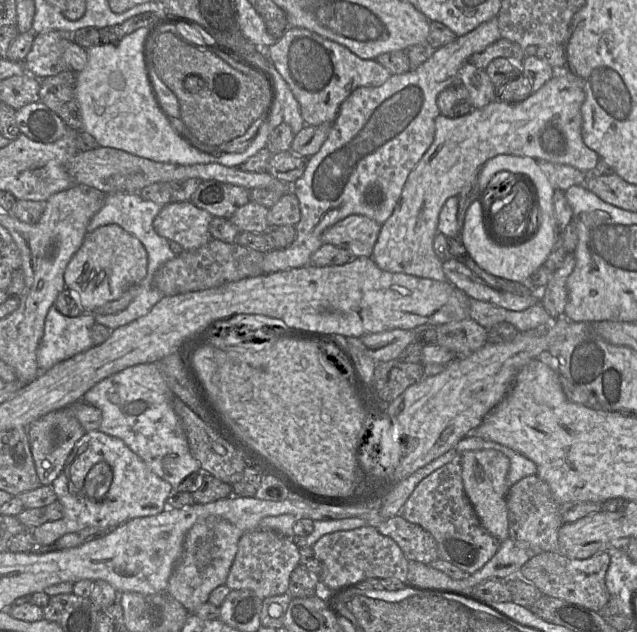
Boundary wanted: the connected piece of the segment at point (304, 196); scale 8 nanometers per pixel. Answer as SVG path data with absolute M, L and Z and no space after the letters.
M497 17L480 24L477 28L467 33L464 36L457 37L453 42L440 47L431 52L430 57L418 66L416 69L410 70L403 74L392 74L388 80L379 87L358 87L351 92L351 94L342 102L335 120L332 123L331 130L328 134L327 139L321 146L320 150L313 156L308 158L308 163L305 168L303 175L292 184L292 192L296 195L299 201L300 207L300 220L296 224L296 237L294 241L286 248L273 249L265 253L263 261L264 274L271 274L278 271L284 271L292 268L300 268L310 263L312 254L323 244L322 234L323 232L334 225L335 223L343 220L349 215L358 214L364 215L378 224L382 225L393 213L396 203L398 202L404 184L407 180L409 173L417 165L420 159L423 157L425 152L428 150L434 140L435 135L435 119L440 114L440 110L437 106L437 97L441 91L450 86L451 84L458 81L458 73L460 68L469 61L470 57L475 54L482 52L489 45L498 41L501 38L498 27Z

